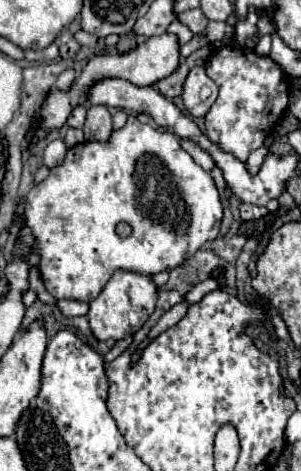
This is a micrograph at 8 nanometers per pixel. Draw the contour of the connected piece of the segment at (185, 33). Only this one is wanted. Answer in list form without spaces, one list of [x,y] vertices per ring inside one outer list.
[[[177,19],[167,27],[167,31],[169,31],[169,33],[175,33],[175,35],[179,37],[179,43],[181,43],[181,45],[189,43],[189,41],[191,41],[191,37],[193,37],[191,29],[189,29],[187,25],[183,25],[181,21],[177,21]]]

